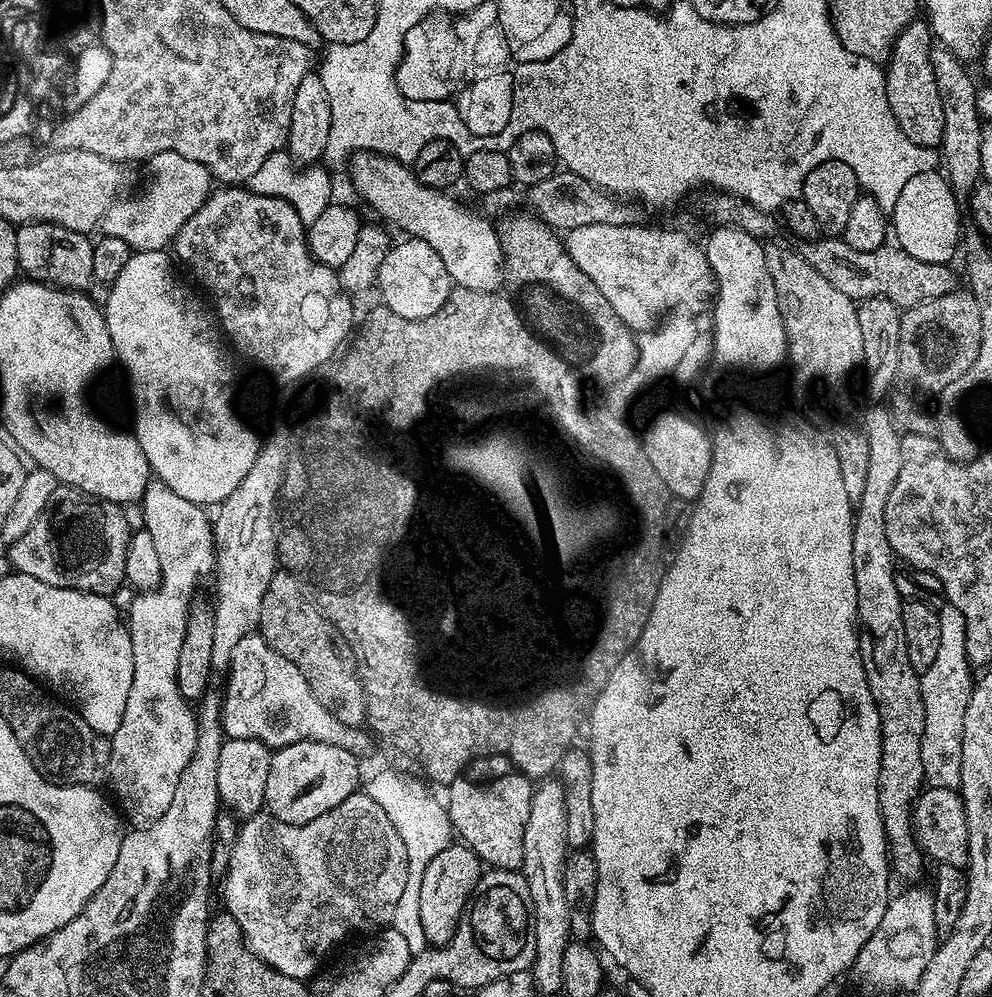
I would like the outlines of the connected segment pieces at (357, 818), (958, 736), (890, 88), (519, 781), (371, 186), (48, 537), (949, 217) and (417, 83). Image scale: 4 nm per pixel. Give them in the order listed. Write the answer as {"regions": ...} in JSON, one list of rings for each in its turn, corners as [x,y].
{"regions":[[[[366,794],[346,798],[326,814],[302,825],[283,824],[278,833],[263,836],[261,842],[250,840],[246,832],[237,838],[228,871],[223,874],[223,907],[238,922],[244,942],[258,959],[275,972],[295,980],[307,981],[320,968],[324,955],[351,932],[375,933],[391,925],[394,906],[406,890],[408,859],[406,846],[386,818],[386,810]]],[[[944,603],[937,609],[941,637],[933,665],[919,675],[919,692],[926,712],[922,734],[922,768],[925,781],[933,788],[959,789],[962,770],[962,731],[966,705],[974,683],[972,668],[966,658],[966,626],[962,612]]],[[[917,18],[910,21],[909,24],[898,34],[898,38],[892,47],[892,54],[886,61],[886,98],[890,102],[890,110],[902,126],[902,134],[910,138],[918,146],[927,148],[936,148],[944,139],[944,115],[942,114],[942,94],[938,94],[938,82],[934,78],[934,66],[930,62],[930,54],[934,37],[929,21],[924,18]]],[[[523,774],[500,776],[483,788],[465,778],[456,778],[448,788],[446,807],[452,831],[463,843],[472,848],[485,865],[493,869],[519,869],[524,863],[522,838],[530,818],[530,802],[534,784]]],[[[360,150],[351,157],[351,164],[352,184],[357,194],[376,213],[404,230],[405,235],[418,238],[434,248],[457,287],[491,293],[500,288],[505,259],[499,233],[489,219],[460,206],[447,191],[426,186],[409,165],[390,156]]],[[[57,486],[42,514],[34,518],[34,526],[7,545],[8,561],[15,571],[30,574],[38,582],[111,597],[126,580],[130,529],[124,512],[121,505],[109,500],[99,500],[71,486]]],[[[933,170],[914,174],[914,178],[906,182],[890,213],[890,232],[894,240],[896,236],[895,243],[899,248],[918,258],[918,262],[948,264],[962,244],[960,208],[956,205],[957,193],[947,175],[940,173],[939,176],[938,173],[939,171]]],[[[454,7],[438,12],[427,12],[412,21],[412,24],[402,24],[396,39],[402,49],[402,55],[396,60],[394,70],[394,86],[397,87],[401,94],[408,94],[412,98],[448,98],[458,88],[458,80],[462,80],[462,68],[468,60],[460,58],[460,48],[454,48],[454,38],[458,38],[458,28],[450,28],[448,22],[453,20],[459,22],[461,7]]]]}

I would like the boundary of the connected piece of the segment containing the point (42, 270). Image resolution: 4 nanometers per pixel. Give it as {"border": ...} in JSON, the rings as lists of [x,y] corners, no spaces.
{"border":[[[38,222],[21,224],[16,228],[16,263],[19,271],[27,279],[37,280],[40,284],[51,284],[53,288],[67,288],[70,292],[84,292],[94,270],[93,241],[85,233],[66,230],[66,226]]]}

